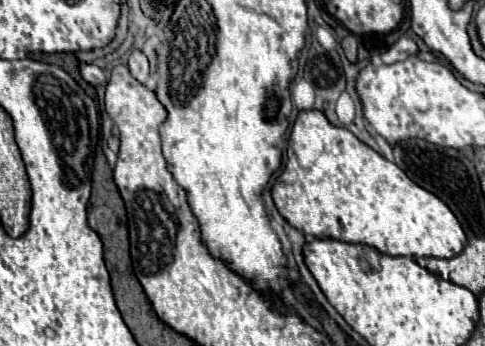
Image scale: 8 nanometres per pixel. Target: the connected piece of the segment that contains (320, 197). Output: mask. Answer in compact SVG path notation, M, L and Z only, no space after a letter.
M319 110L299 112L289 136L289 160L283 174L275 180L273 200L279 214L303 234L351 244L367 244L389 256L453 258L461 254L467 244L459 220L435 194L411 182L397 164L385 160L373 148L365 146L347 128L331 126L325 114Z

